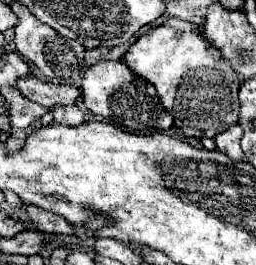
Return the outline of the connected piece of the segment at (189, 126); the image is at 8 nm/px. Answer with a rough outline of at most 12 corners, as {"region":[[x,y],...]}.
{"region":[[168,19],[122,61],[174,127],[238,123],[240,77],[202,31]]}

